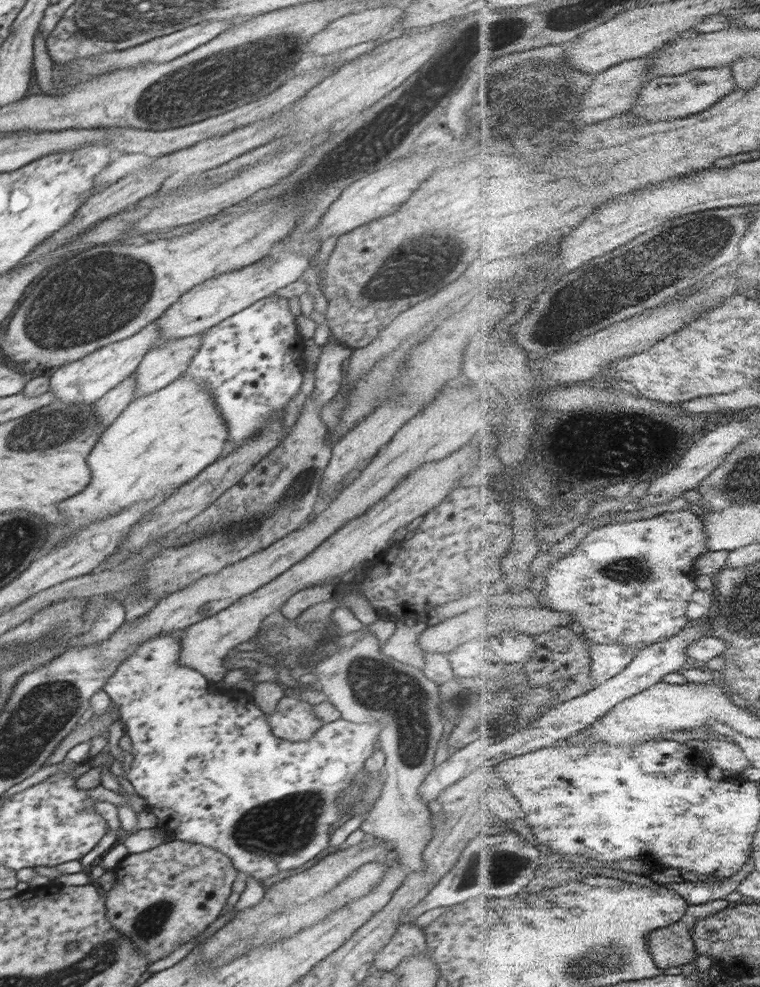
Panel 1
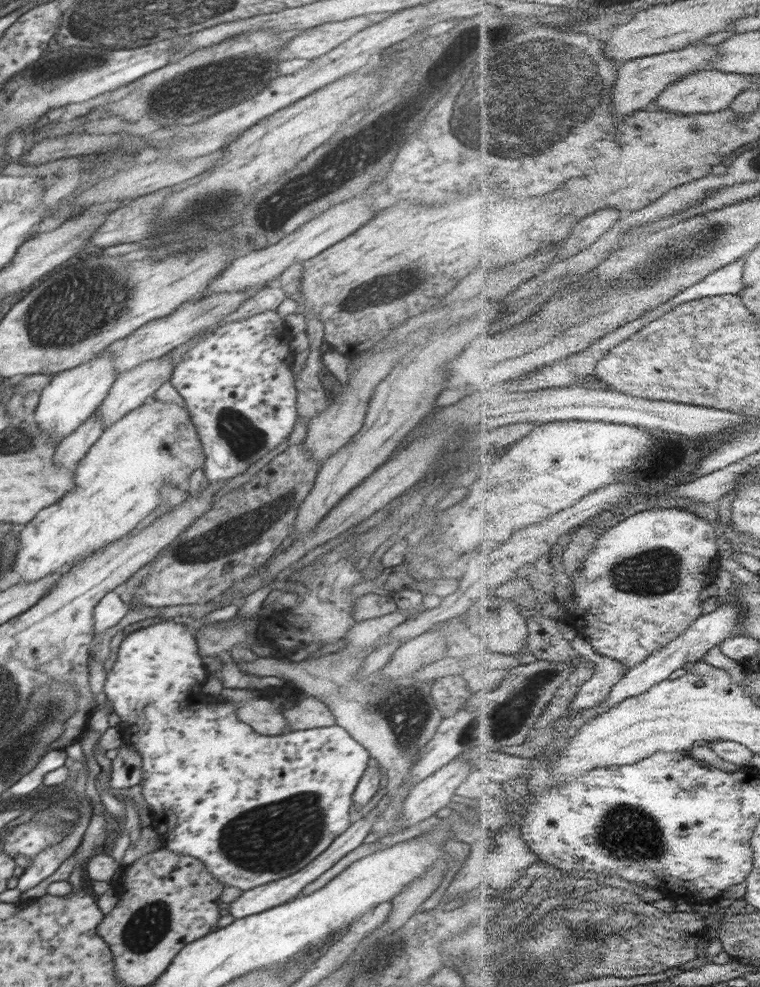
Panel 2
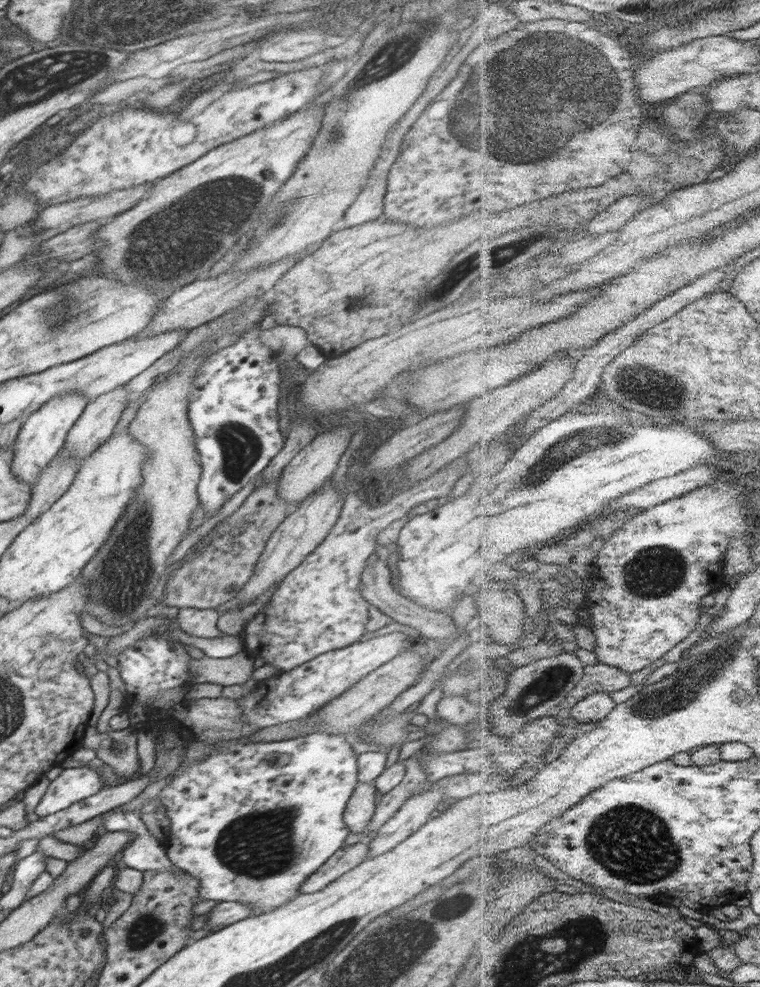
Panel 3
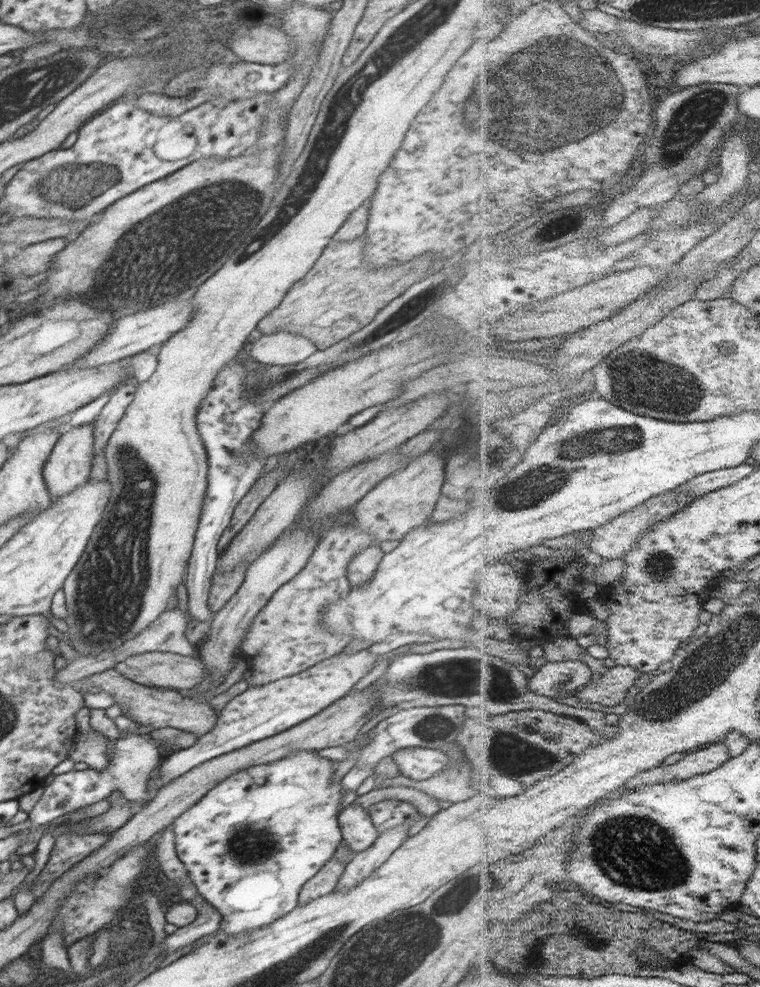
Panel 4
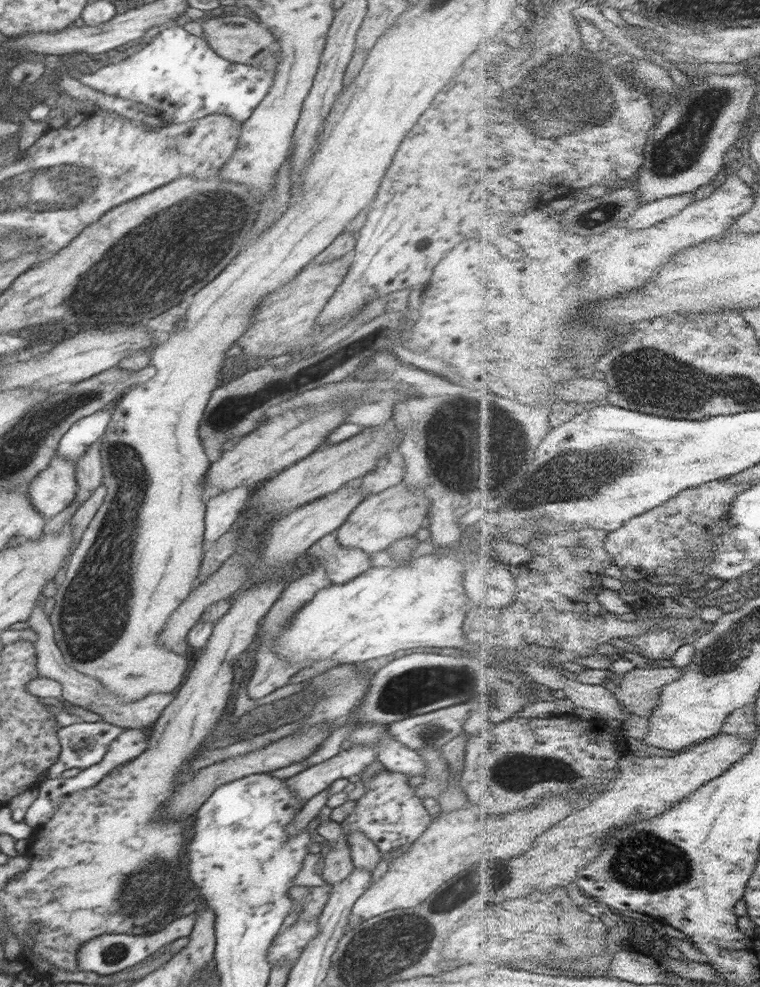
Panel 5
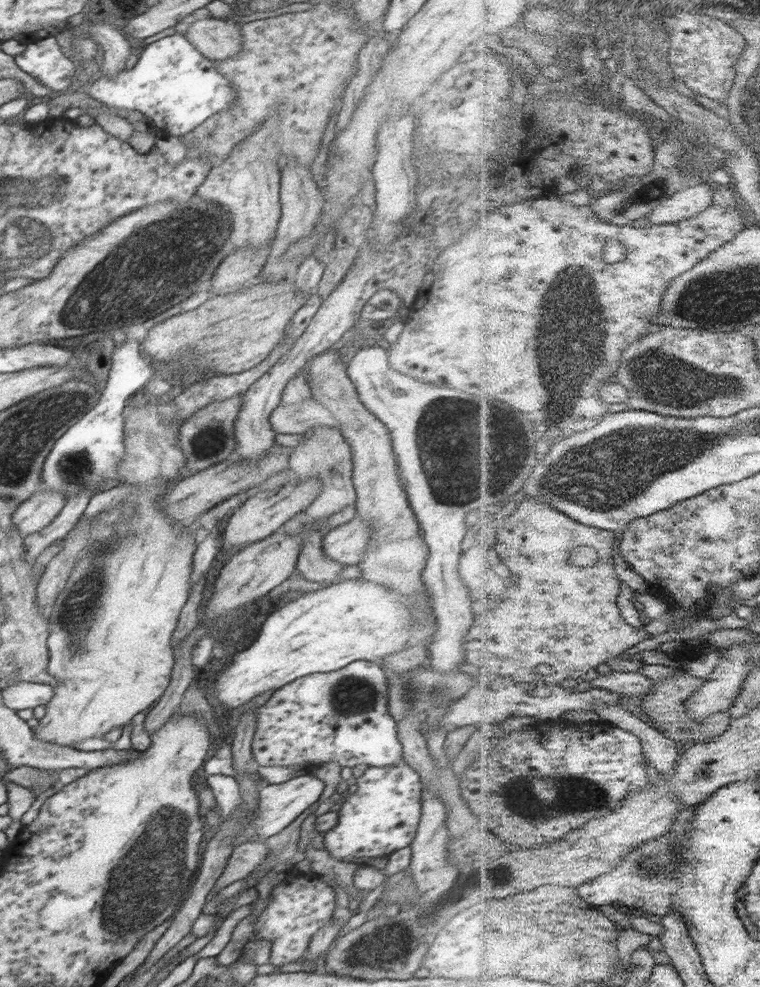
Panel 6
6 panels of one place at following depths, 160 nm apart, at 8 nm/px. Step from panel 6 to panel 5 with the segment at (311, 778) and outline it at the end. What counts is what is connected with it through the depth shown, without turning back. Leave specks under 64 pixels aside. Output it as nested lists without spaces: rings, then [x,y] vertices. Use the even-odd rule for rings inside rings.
[[[352,746],[348,750],[341,750],[336,756],[309,766],[300,774],[286,780],[293,796],[301,802],[314,798],[318,792],[329,788],[332,782],[340,778],[348,779],[359,775],[362,769],[377,760],[377,748],[373,746]]]

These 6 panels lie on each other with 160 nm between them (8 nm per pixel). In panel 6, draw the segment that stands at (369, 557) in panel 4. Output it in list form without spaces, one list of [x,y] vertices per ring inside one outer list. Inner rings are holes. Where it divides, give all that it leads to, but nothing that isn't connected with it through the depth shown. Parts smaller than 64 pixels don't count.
[[[302,512],[290,518],[282,527],[286,535],[302,539],[296,571],[312,582],[340,582],[339,577],[348,566],[324,555],[323,534],[314,532],[308,522],[308,517]]]

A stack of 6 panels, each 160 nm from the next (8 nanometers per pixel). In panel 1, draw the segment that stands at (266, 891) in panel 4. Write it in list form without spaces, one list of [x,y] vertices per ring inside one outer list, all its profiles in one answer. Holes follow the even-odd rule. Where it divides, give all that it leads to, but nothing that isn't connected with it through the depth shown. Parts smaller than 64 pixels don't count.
[[[175,632],[168,636],[156,636],[156,638],[150,638],[142,646],[136,647],[136,650],[133,650],[132,654],[129,654],[128,658],[125,658],[117,666],[115,673],[110,676],[102,688],[111,698],[111,702],[119,706],[119,718],[124,722],[126,732],[132,740],[132,747],[128,752],[134,756],[134,759],[127,779],[134,786],[135,792],[146,800],[147,811],[158,817],[161,828],[173,833],[173,836],[176,836],[178,840],[209,846],[220,851],[232,861],[238,872],[249,874],[249,878],[262,881],[269,876],[274,876],[274,874],[280,874],[280,872],[286,872],[286,870],[292,870],[292,868],[298,868],[306,864],[308,860],[316,858],[324,849],[330,848],[328,841],[332,832],[334,832],[331,826],[345,811],[344,806],[336,806],[337,799],[341,798],[340,794],[342,792],[349,793],[352,788],[351,785],[361,778],[367,759],[378,748],[381,724],[375,724],[374,722],[374,726],[369,726],[368,723],[366,725],[358,724],[340,718],[334,722],[323,724],[322,728],[307,741],[289,741],[277,737],[269,727],[266,713],[254,703],[247,700],[232,700],[227,695],[219,694],[201,672],[189,666],[184,666],[177,661],[181,656],[180,636],[181,632]],[[258,862],[260,862],[260,868],[264,868],[264,862],[266,864],[274,862],[278,866],[286,866],[286,870],[284,868],[279,870],[256,870]]]

